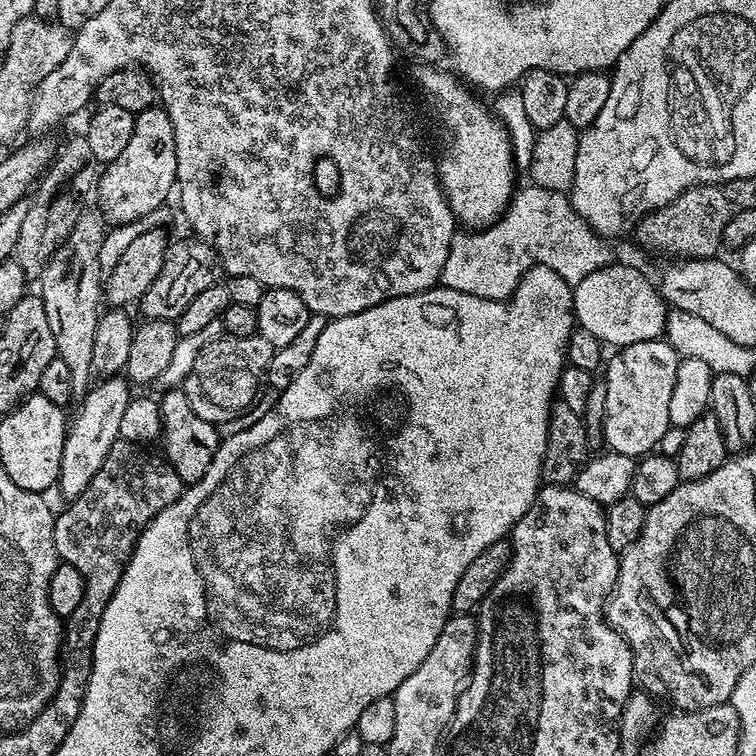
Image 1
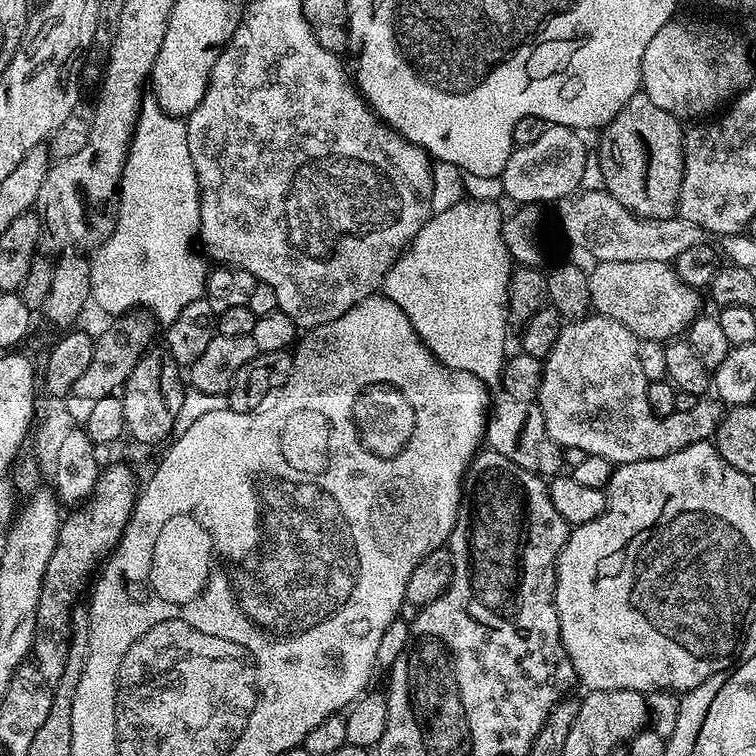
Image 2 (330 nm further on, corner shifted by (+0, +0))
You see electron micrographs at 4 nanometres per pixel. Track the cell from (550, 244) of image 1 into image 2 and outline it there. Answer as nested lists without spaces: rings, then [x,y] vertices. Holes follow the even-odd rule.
[[[471,198],[462,199],[456,206],[451,206],[450,210],[442,210],[429,216],[427,222],[422,226],[422,230],[418,230],[418,234],[412,239],[412,243],[404,249],[403,254],[394,262],[394,266],[385,274],[382,285],[383,295],[387,296],[389,300],[393,300],[407,314],[414,326],[414,330],[420,335],[420,340],[441,364],[454,370],[462,370],[463,372],[474,374],[474,378],[481,380],[484,387],[489,390],[500,388],[500,374],[504,370],[504,361],[506,359],[504,343],[508,340],[508,324],[510,325],[508,287],[512,281],[514,261],[511,254],[508,253],[506,242],[503,240],[505,219],[505,213],[500,213],[498,205],[491,204],[488,200],[471,200]]]

